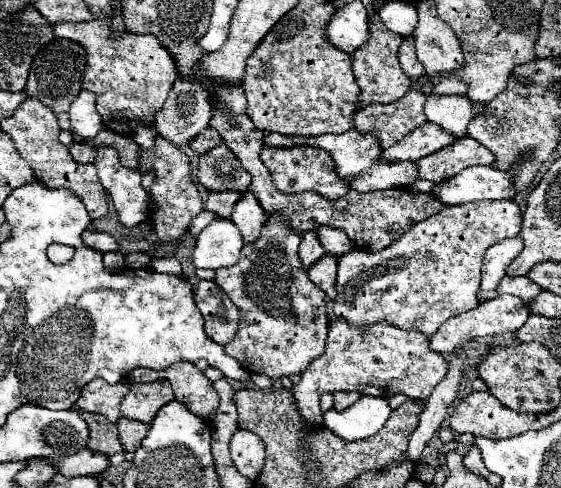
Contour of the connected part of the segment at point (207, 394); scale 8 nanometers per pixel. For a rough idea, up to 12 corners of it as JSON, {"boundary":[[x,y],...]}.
{"boundary":[[193,363],[160,371],[138,367],[132,383],[167,379],[179,403],[215,419],[219,395]]}

